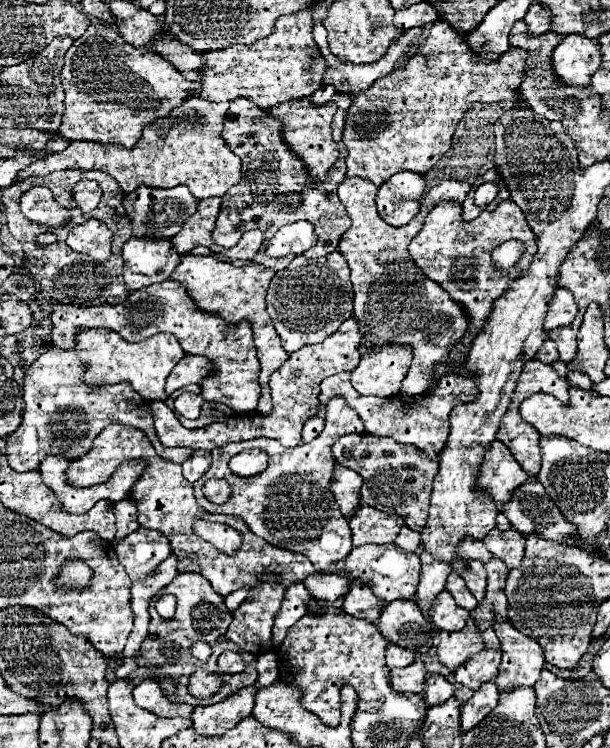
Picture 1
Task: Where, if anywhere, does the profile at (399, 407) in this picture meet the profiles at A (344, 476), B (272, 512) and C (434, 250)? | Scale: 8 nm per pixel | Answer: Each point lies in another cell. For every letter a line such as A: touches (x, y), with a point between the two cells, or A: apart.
A: apart
B: touches (350, 407)
C: touches (438, 382)

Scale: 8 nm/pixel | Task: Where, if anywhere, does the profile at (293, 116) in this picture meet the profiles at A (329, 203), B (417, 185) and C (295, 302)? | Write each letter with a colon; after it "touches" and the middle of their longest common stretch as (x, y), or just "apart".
A: touches (294, 151)
B: apart
C: apart

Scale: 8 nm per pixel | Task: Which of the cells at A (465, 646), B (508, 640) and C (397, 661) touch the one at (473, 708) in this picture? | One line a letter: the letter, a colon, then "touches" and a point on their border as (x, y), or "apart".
A: apart
B: touches (496, 686)
C: apart

